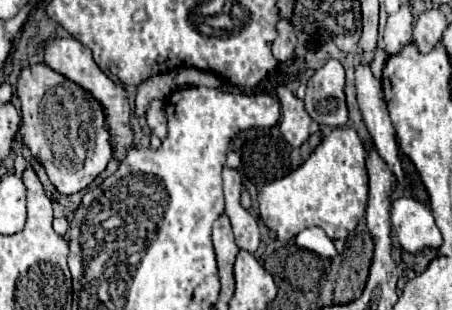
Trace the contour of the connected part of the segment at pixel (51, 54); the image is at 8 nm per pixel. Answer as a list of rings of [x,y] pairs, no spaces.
[[[54,38],[54,40],[48,40],[48,42],[44,44],[44,62],[46,62],[52,70],[64,74],[68,80],[80,84],[84,90],[88,90],[88,92],[106,108],[106,124],[108,124],[108,128],[110,128],[110,132],[112,132],[112,140],[110,140],[110,142],[112,142],[112,148],[118,148],[116,154],[118,154],[118,158],[122,160],[126,148],[132,146],[132,130],[130,130],[130,126],[128,126],[130,106],[128,106],[128,100],[126,100],[126,90],[124,90],[124,86],[118,84],[118,82],[114,82],[110,76],[106,76],[106,74],[96,66],[96,62],[92,60],[92,52],[90,52],[84,44],[80,44],[78,40],[74,40],[74,38]]]

